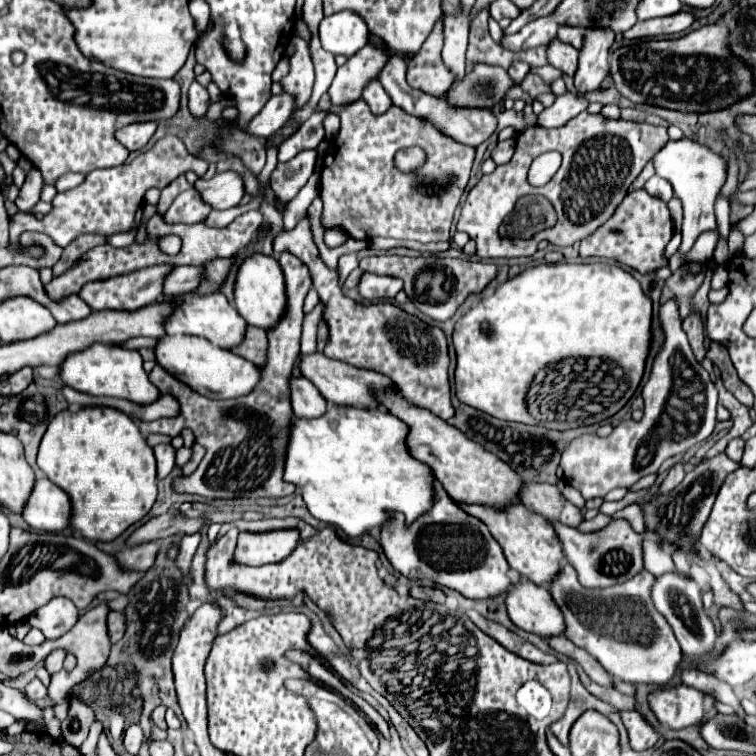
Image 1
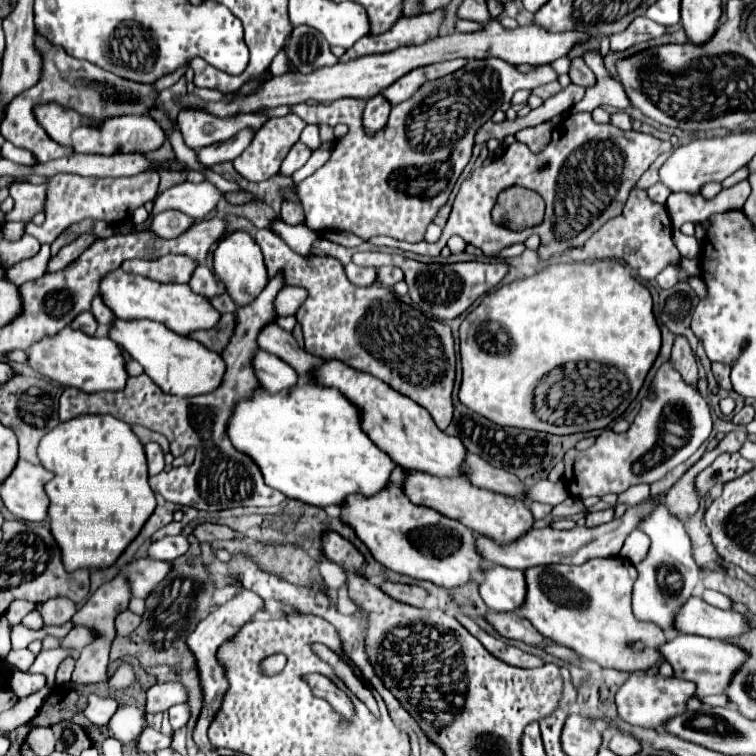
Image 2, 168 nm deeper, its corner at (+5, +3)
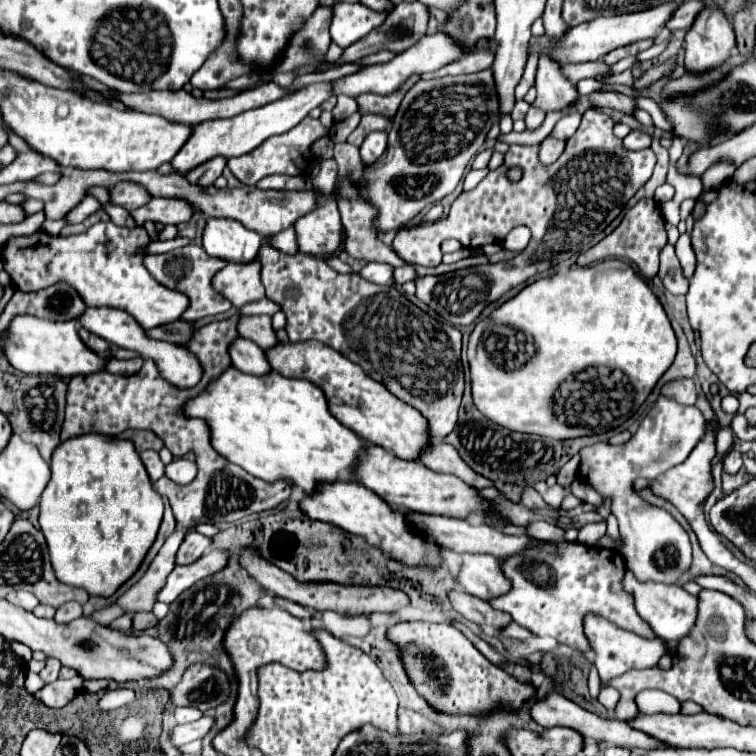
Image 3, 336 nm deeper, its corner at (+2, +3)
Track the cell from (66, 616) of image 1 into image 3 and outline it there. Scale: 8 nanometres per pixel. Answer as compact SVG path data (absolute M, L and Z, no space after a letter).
M75 601L65 603L65 605L59 607L57 613L55 613L55 621L57 621L57 623L69 623L69 621L79 619L79 617L81 617L81 605L75 603Z

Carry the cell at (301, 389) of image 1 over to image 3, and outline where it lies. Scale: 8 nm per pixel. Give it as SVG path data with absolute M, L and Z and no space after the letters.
M243 337L233 339L229 347L229 357L231 357L233 367L237 367L243 373L265 375L271 371L265 351L257 347L255 343L251 343L251 339L243 339Z

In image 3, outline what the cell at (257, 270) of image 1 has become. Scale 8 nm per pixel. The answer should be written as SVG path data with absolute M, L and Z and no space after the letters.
M207 219L203 229L203 249L229 263L249 263L261 247L261 235L231 219Z

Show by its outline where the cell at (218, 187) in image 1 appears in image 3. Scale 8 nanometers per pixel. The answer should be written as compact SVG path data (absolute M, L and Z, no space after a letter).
M155 197L155 199L149 199L143 207L131 211L129 215L137 223L137 227L143 227L147 221L163 223L163 225L179 225L183 221L189 221L193 211L195 209L189 203L183 203L181 199Z

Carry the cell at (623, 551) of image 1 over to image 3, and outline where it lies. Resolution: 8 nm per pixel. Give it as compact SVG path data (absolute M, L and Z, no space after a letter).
M527 485L527 487L523 487L519 503L521 503L521 505L525 505L527 509L541 509L541 507L551 509L551 507L547 507L547 505L545 505L545 501L539 497L539 493L537 493L533 487L529 487L529 485Z

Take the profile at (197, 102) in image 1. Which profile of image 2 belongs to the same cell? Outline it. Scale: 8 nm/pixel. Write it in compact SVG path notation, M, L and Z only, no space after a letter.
M180 111L178 113L178 127L184 137L184 143L194 151L202 149L204 145L212 145L218 141L226 141L234 137L244 127L260 129L266 117L262 115L238 115L220 119L216 115L204 115L204 111Z

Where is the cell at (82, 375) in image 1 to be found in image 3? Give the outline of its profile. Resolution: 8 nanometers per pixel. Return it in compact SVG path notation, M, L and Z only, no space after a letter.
M17 315L11 319L7 331L1 339L5 359L21 373L27 375L59 375L75 377L103 371L105 359L93 353L77 333L77 321L51 321L39 319L35 315Z

